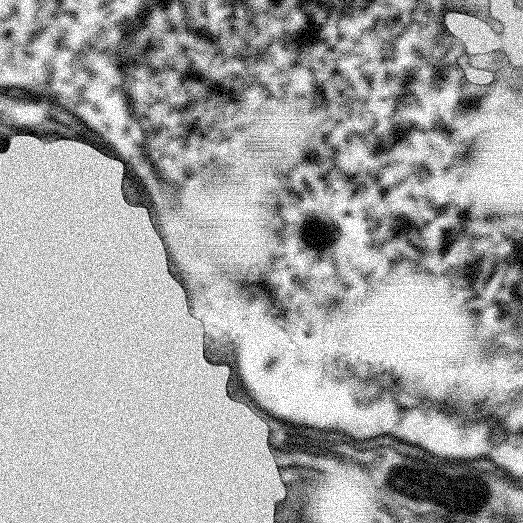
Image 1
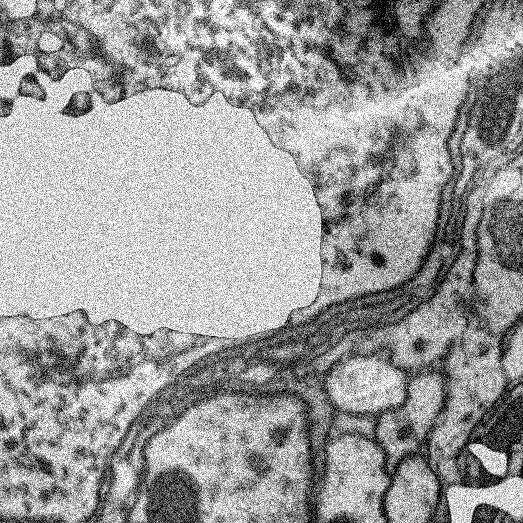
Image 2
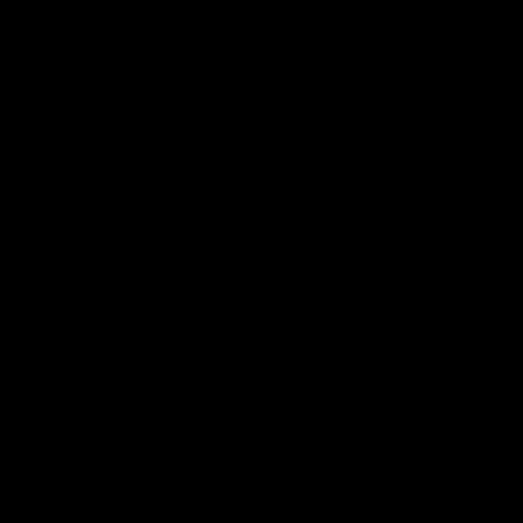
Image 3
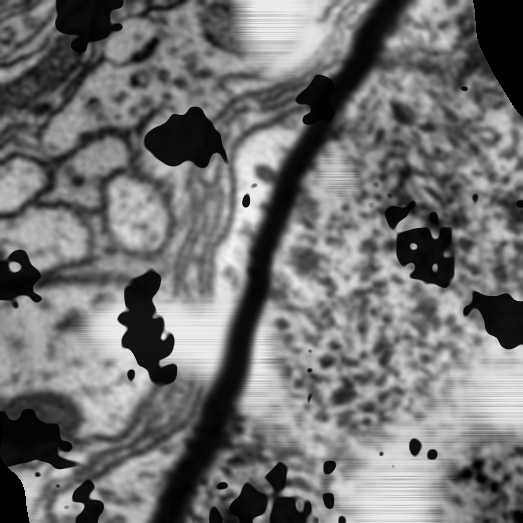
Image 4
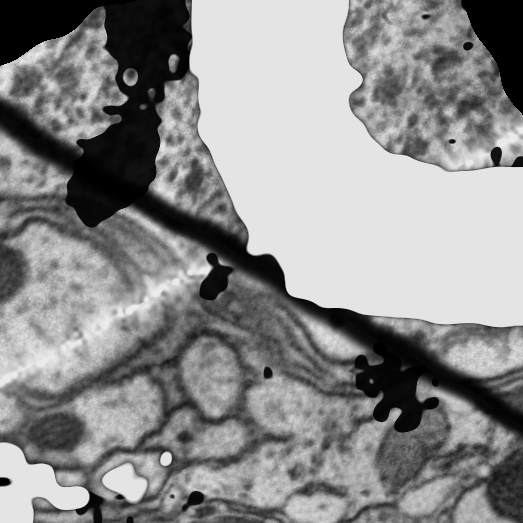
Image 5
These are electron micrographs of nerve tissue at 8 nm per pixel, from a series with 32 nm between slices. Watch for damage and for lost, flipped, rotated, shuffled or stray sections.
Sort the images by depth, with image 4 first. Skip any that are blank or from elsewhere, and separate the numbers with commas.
4, 5, 2, 1

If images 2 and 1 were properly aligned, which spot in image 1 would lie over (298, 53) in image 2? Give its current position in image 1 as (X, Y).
(468, 305)

